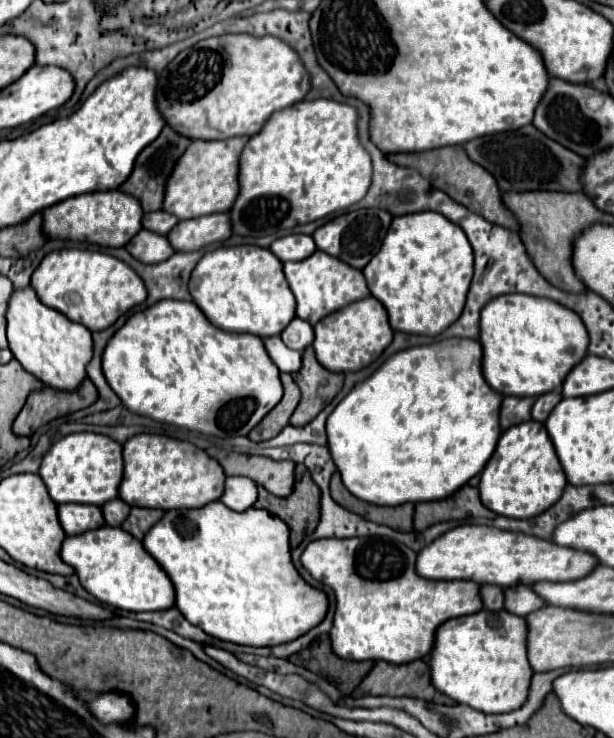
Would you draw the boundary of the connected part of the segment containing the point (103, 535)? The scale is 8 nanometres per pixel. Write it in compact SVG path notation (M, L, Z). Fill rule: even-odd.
M99 527L67 537L61 559L77 571L81 585L99 601L125 611L163 611L175 605L175 589L163 567L147 553L143 543L121 527Z

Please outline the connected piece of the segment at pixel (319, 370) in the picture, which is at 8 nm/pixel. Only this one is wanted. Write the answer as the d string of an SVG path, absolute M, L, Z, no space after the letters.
M307 347L303 351L303 367L293 375L295 383L301 389L301 401L291 415L291 425L303 427L323 411L323 407L327 405L323 397L323 385L327 383L327 375L331 373L319 365L313 347Z

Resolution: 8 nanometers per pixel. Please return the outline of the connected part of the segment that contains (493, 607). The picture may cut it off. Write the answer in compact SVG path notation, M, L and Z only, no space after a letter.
M481 587L481 597L485 603L485 609L489 611L501 611L503 609L503 587Z

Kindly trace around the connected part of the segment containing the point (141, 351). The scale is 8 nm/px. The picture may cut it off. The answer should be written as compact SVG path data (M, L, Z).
M163 299L133 313L107 343L103 353L103 373L129 411L217 437L247 435L283 397L279 371L275 363L271 363L261 337L217 329L193 301Z

